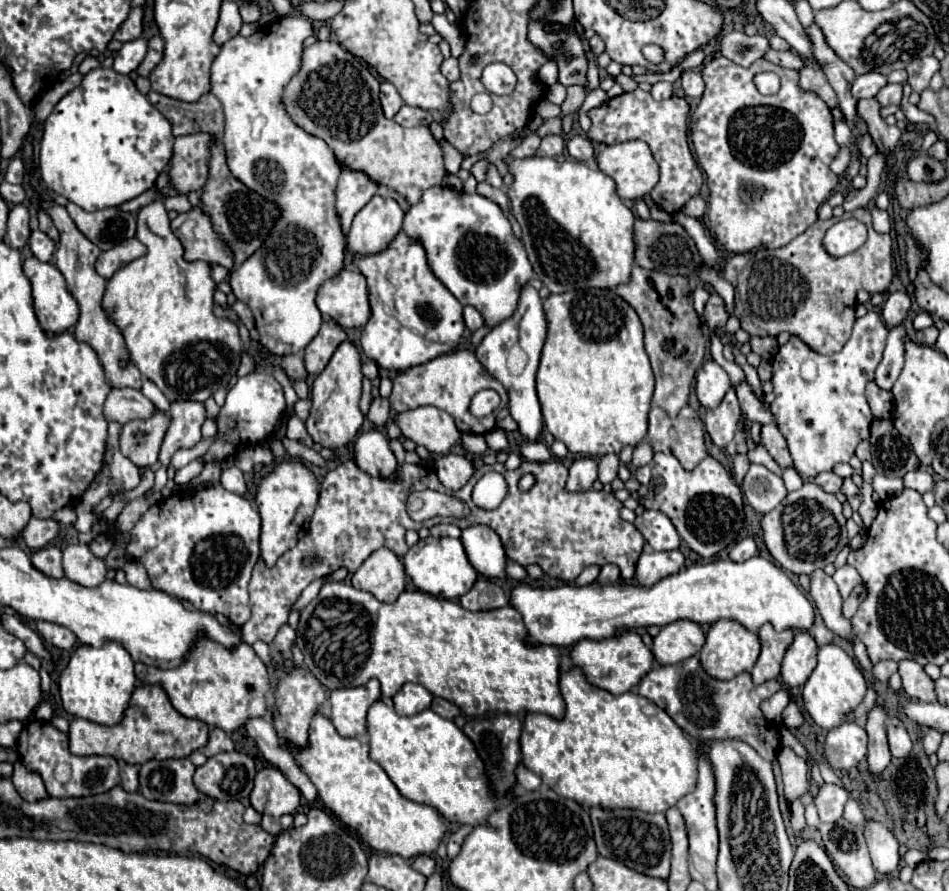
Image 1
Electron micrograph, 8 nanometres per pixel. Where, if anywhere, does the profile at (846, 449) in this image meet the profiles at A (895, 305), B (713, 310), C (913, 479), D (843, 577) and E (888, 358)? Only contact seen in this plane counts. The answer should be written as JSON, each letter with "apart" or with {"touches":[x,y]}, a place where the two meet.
{"A":{"touches":[883,319]},"B":"apart","C":"apart","D":"apart","E":{"touches":[881,355]}}

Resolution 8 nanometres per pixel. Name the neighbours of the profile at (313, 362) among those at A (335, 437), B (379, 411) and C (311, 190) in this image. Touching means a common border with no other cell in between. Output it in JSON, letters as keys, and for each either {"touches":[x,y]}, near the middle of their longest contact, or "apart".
{"A":{"touches":[330,358]},"B":"apart","C":{"touches":[315,335]}}

